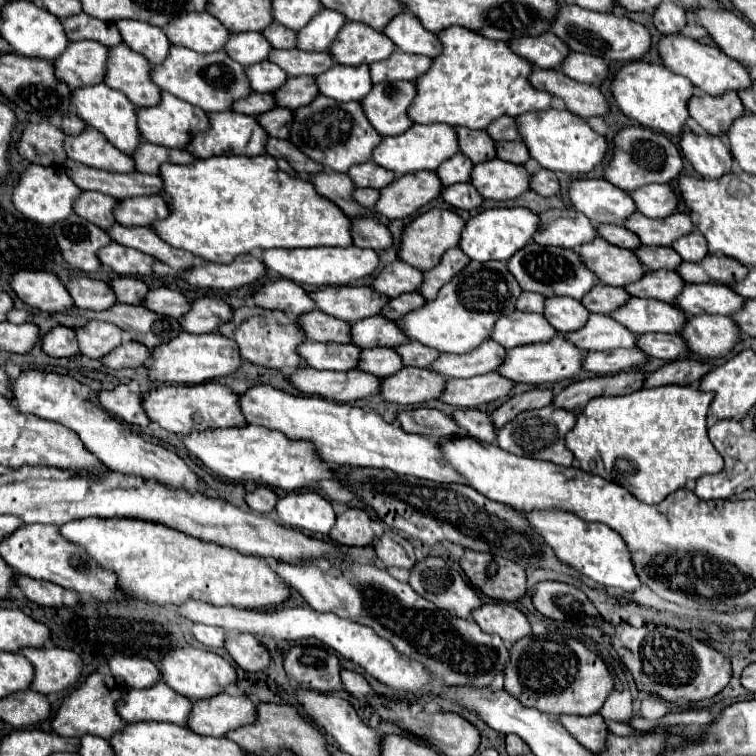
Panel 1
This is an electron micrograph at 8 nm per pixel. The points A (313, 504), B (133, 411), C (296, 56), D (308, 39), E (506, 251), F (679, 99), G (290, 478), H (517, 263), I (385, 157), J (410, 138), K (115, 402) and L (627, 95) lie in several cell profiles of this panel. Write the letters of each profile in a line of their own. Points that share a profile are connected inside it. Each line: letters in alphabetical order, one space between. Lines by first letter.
A
B K
C
D
E
F L
G
H
I J

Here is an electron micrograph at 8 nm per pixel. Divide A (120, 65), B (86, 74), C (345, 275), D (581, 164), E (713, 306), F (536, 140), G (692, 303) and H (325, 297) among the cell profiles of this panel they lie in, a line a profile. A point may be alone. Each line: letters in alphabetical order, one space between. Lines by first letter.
A
B
C
D F
E G
H

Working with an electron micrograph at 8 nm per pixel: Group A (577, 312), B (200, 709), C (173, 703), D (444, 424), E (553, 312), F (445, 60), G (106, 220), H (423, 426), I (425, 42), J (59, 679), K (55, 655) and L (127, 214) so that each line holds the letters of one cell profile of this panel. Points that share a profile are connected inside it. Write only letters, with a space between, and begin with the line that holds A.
A E
B
C
D H
F
G
I
J K
L

